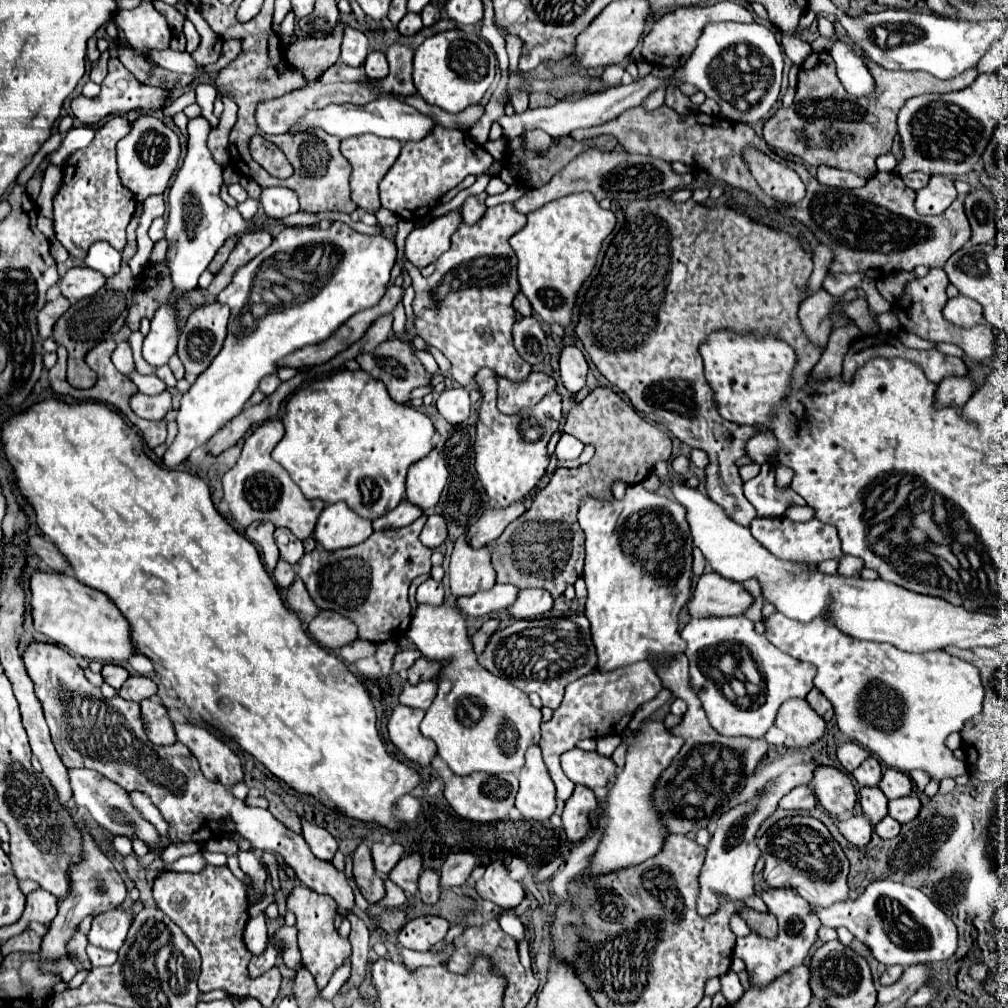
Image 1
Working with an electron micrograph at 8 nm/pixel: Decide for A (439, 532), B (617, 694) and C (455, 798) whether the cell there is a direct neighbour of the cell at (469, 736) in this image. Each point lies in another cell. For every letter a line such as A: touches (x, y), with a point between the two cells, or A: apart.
A: apart
B: touches (540, 732)
C: touches (484, 772)

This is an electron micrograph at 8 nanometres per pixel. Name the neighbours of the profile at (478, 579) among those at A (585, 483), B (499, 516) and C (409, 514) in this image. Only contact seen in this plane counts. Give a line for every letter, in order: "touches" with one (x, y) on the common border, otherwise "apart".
A: touches (492, 565)
B: touches (471, 545)
C: apart

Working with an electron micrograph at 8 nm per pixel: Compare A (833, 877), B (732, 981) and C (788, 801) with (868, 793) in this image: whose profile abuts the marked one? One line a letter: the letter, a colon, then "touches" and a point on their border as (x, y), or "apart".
A: apart
B: apart
C: apart

